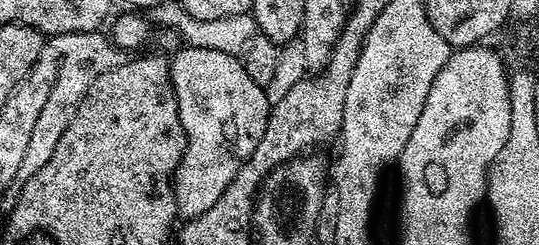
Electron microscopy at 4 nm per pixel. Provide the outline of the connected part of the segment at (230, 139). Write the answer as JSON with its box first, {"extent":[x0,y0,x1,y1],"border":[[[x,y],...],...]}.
{"extent":[168,45,270,220],"border":[[[185,45],[171,55],[168,71],[174,96],[178,100],[178,120],[182,122],[182,132],[186,138],[184,155],[172,179],[172,187],[177,215],[187,220],[202,216],[202,212],[218,204],[218,196],[222,196],[230,180],[238,176],[238,168],[242,168],[254,148],[258,148],[258,140],[262,140],[262,132],[266,132],[270,103],[265,87],[250,80],[243,61],[234,54]]]}

